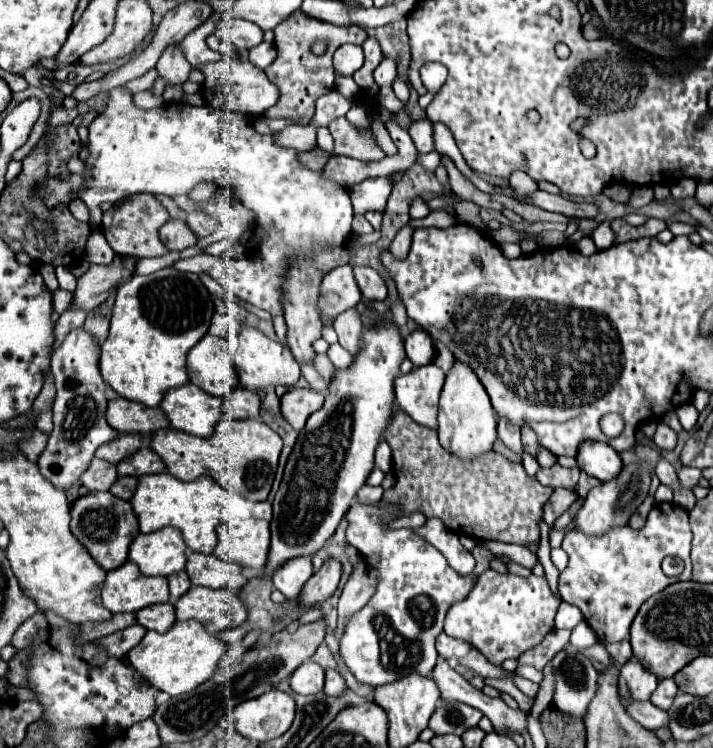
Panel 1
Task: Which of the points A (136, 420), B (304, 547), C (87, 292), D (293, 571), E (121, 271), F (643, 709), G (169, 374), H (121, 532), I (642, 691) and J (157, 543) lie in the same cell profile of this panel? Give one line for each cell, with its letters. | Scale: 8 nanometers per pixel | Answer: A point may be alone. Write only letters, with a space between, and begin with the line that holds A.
A
B
C E
D
F
G
H
I
J

